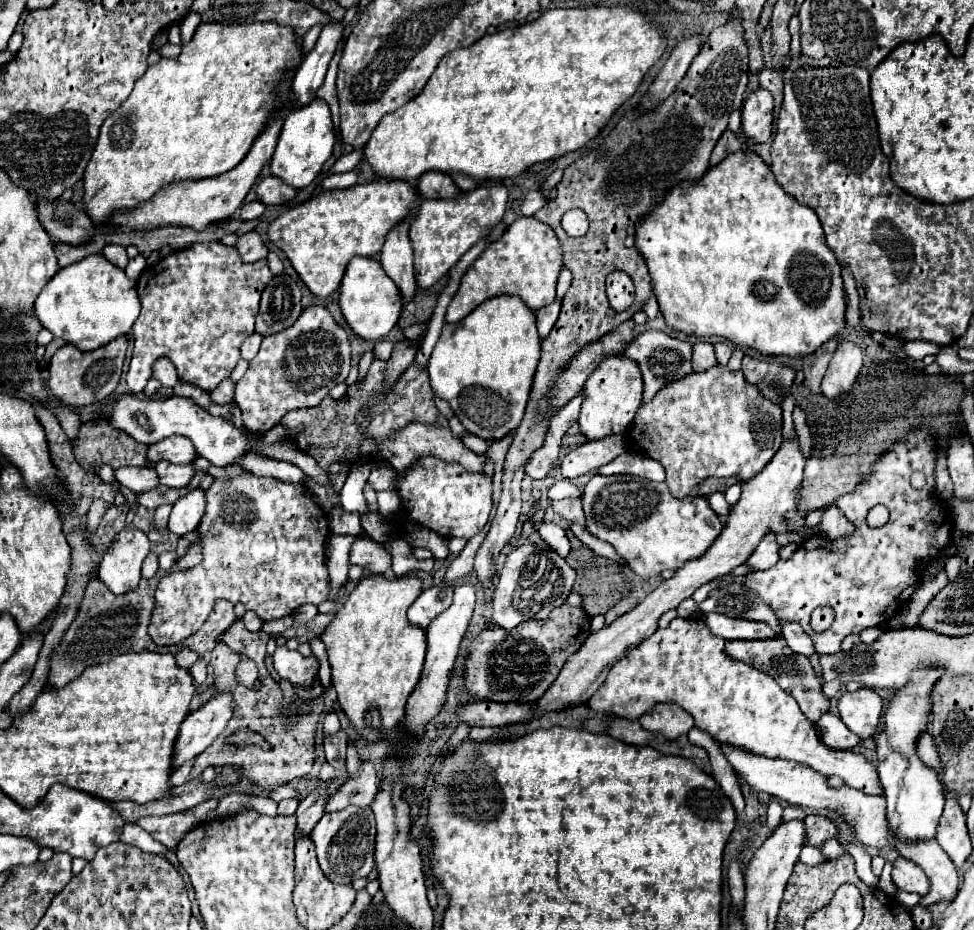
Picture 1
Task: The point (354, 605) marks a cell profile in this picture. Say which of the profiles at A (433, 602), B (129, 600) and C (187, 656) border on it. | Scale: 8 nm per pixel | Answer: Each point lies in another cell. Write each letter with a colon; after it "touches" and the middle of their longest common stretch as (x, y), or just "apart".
A: touches (407, 611)
B: apart
C: apart

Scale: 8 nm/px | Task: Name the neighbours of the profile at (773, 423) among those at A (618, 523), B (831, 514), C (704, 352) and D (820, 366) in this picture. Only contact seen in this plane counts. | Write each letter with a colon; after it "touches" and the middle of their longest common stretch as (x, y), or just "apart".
A: touches (677, 497)
B: apart
C: touches (705, 369)
D: apart

